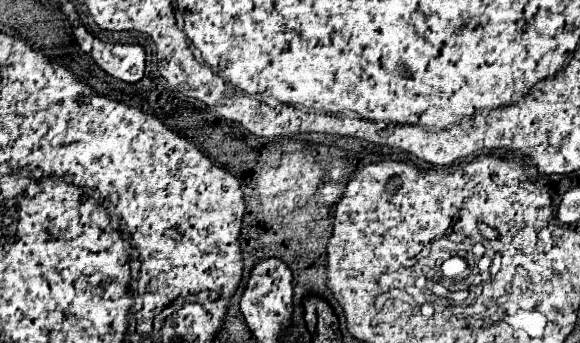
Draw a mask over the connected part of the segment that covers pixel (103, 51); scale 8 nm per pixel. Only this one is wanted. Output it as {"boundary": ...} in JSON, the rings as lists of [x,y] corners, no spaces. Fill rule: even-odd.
{"boundary":[[[84,26],[73,29],[82,51],[110,76],[124,82],[138,82],[144,76],[144,48],[140,44],[112,44],[92,36]]]}

